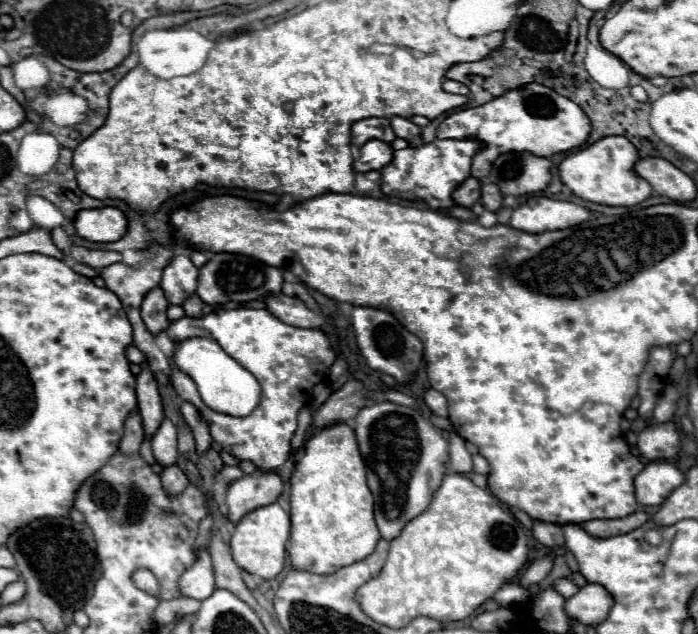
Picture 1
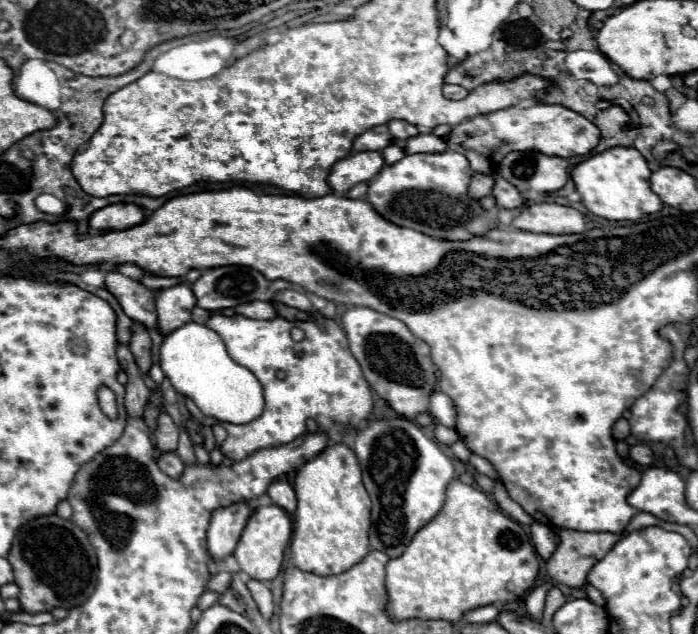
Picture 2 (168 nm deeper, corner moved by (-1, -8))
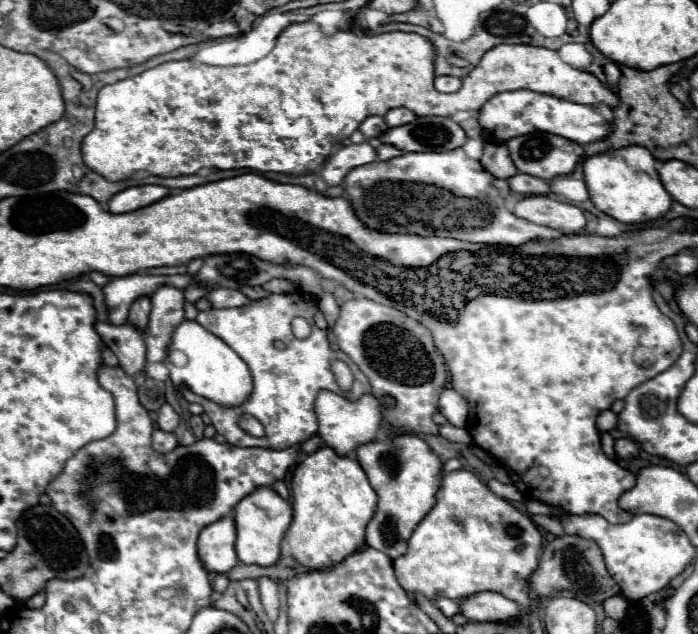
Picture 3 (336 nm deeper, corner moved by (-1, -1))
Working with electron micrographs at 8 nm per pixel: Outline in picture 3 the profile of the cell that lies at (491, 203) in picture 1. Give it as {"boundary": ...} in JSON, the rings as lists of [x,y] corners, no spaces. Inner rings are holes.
{"boundary":[[[517,173],[515,177],[511,177],[509,187],[511,191],[525,193],[525,195],[549,195],[551,193],[549,181],[543,181],[539,177],[527,177],[525,173]]]}

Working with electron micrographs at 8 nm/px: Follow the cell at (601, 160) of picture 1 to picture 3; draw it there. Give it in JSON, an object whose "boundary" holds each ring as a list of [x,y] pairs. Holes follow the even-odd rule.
{"boundary":[[[633,145],[587,157],[583,161],[583,173],[595,207],[621,223],[637,225],[655,221],[663,217],[673,203],[655,169],[655,157],[645,147]]]}

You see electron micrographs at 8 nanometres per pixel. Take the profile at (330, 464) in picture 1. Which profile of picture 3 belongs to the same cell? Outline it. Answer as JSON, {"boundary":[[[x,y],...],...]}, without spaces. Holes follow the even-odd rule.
{"boundary":[[[321,447],[301,459],[291,479],[293,523],[283,539],[283,553],[311,569],[337,565],[365,545],[365,527],[375,513],[375,491],[361,465],[349,457]]]}

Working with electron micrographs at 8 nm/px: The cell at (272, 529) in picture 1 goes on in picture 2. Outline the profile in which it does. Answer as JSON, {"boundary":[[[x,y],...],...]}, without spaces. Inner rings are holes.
{"boundary":[[[275,504],[271,506],[257,506],[253,516],[247,520],[247,526],[241,534],[241,540],[235,548],[235,558],[239,562],[239,568],[247,572],[255,580],[275,580],[277,574],[281,572],[283,558],[285,558],[285,548],[289,546],[291,540],[291,520],[287,512]]]}

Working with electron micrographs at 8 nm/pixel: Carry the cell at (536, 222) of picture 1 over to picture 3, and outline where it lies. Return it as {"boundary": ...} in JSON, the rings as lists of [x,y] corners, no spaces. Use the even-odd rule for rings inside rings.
{"boundary":[[[529,195],[521,199],[513,213],[535,225],[545,225],[563,233],[577,233],[585,227],[585,215],[579,207],[555,201],[547,195]]]}

